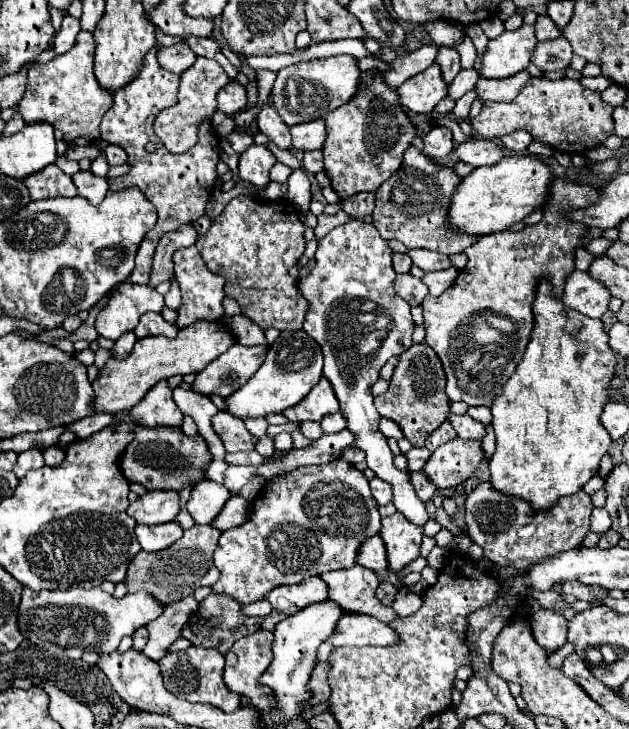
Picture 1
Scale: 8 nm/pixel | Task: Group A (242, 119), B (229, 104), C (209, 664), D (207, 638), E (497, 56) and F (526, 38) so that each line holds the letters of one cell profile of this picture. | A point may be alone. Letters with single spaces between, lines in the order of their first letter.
A
B
C
D
E F

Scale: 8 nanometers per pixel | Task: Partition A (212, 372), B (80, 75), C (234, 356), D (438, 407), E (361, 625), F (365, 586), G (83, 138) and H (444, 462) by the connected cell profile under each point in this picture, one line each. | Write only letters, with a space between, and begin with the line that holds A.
A C
B G
D
E
F
H

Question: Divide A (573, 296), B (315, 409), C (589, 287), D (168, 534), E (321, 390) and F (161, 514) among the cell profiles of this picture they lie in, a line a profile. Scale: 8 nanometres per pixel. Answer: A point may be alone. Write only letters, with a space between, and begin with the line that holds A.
A C
B E
D
F

